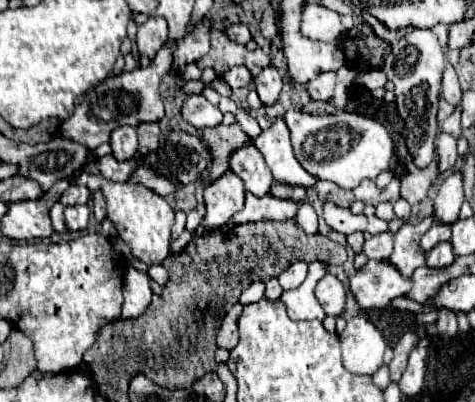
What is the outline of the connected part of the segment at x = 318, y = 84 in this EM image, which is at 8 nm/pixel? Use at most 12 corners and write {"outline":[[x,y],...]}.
{"outline":[[323,72],[305,84],[313,100],[331,100],[335,72]]}

